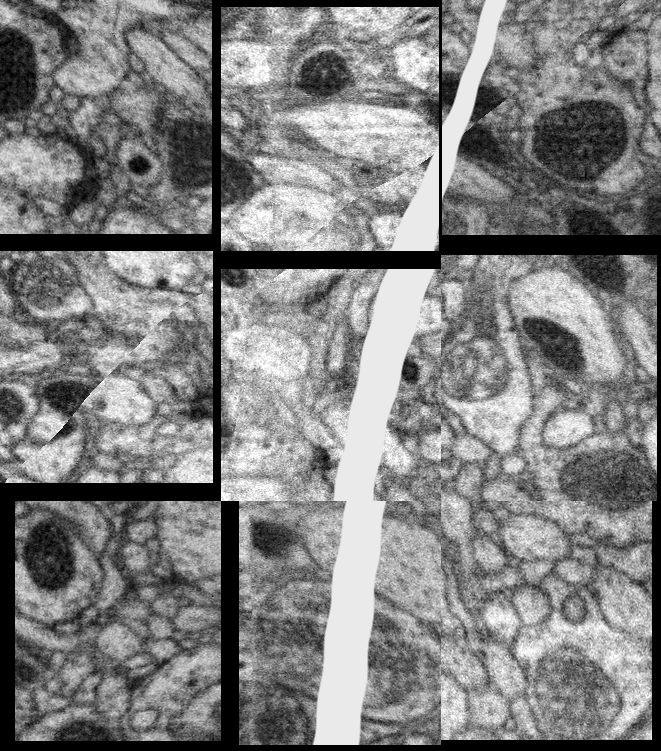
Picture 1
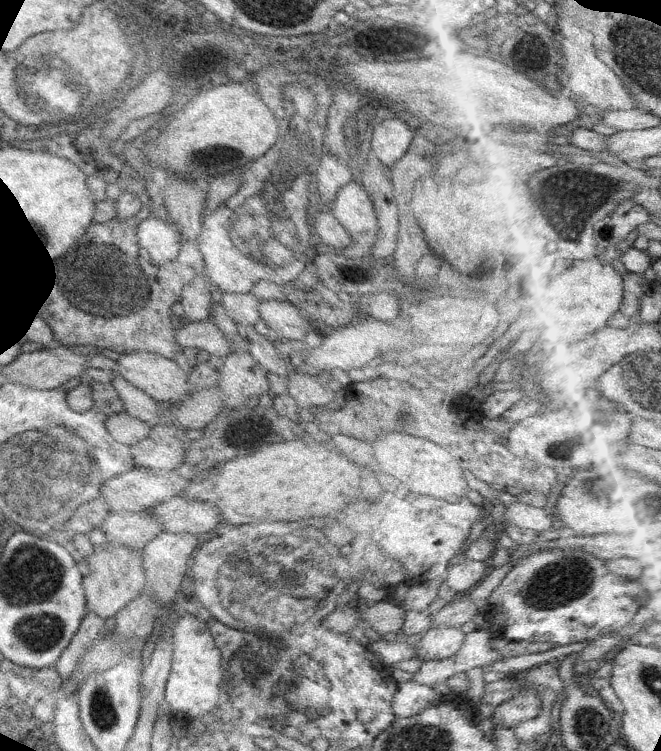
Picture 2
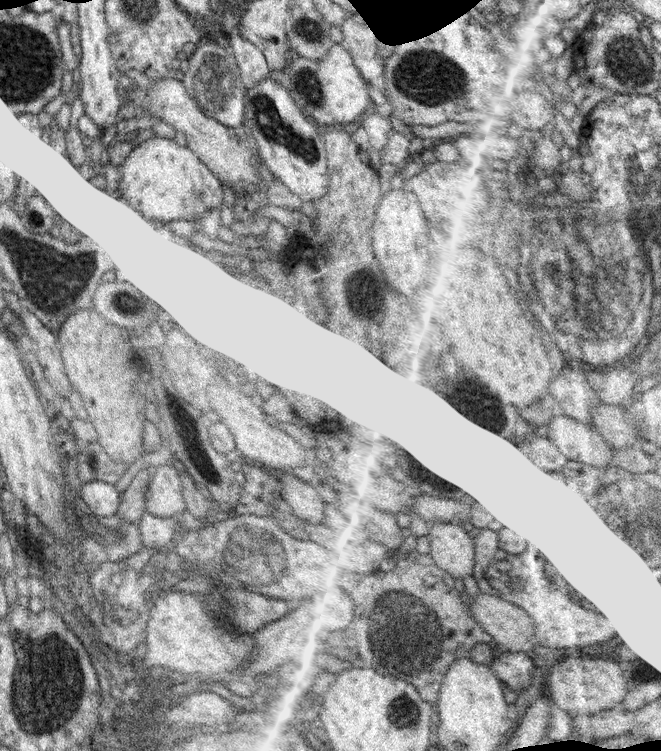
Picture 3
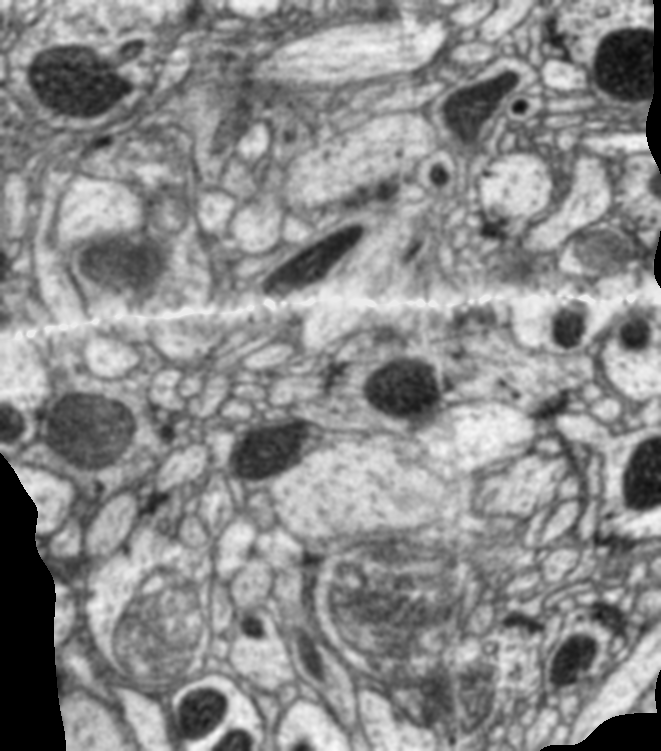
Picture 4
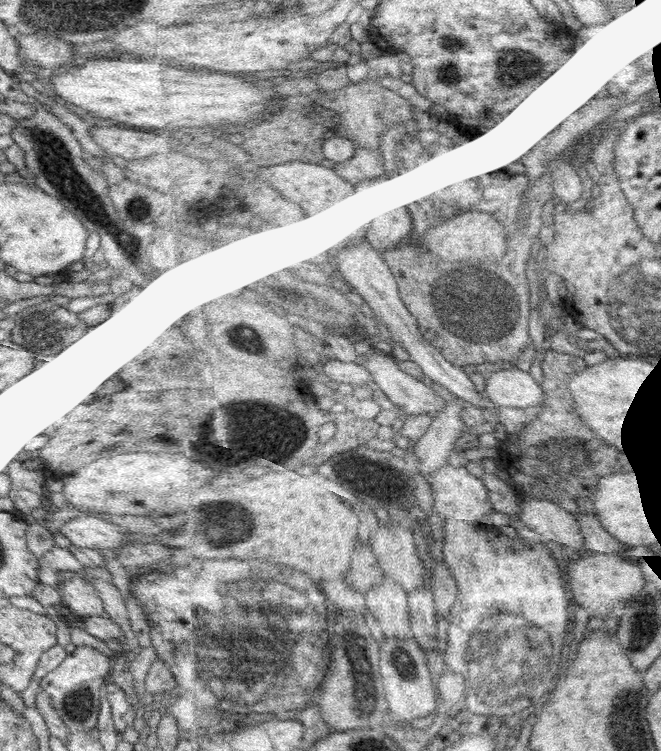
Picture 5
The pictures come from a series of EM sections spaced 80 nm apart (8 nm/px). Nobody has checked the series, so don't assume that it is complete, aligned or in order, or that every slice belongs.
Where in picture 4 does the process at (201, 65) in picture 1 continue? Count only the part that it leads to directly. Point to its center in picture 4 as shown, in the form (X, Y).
(472, 14)

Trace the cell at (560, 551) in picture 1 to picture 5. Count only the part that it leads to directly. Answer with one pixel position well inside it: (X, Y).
(459, 496)

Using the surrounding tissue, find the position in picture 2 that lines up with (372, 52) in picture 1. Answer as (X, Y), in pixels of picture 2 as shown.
(508, 14)

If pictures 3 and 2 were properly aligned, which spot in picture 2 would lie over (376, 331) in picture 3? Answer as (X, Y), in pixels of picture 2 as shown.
(372, 409)

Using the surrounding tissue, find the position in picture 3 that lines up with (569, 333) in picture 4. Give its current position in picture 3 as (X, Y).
(304, 142)

